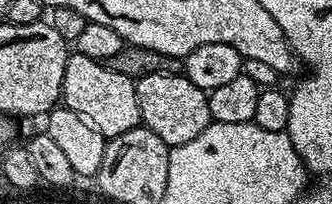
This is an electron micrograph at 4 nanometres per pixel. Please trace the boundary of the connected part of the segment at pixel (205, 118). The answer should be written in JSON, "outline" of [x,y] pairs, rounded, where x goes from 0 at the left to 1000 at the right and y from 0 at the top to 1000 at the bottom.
{"outline":[[[497,338],[476,358],[452,358],[440,377],[407,392],[410,471],[422,593],[449,623],[488,691],[500,691],[506,725],[560,711],[560,691],[584,691],[608,632],[620,632],[639,598],[627,451],[596,436],[584,397],[572,397],[551,358],[515,368],[515,343]]]}

